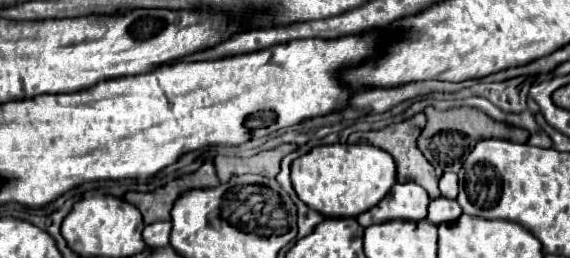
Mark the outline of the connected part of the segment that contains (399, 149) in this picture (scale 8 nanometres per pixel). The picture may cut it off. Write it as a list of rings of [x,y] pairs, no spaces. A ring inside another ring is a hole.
[[[419,113],[419,115],[415,115],[415,117],[411,117],[411,119],[403,121],[403,123],[389,125],[389,127],[385,127],[385,129],[381,129],[381,131],[352,133],[348,137],[347,143],[369,143],[369,145],[375,145],[375,147],[379,147],[379,149],[387,151],[387,153],[395,159],[397,181],[399,183],[413,181],[413,183],[421,185],[421,187],[429,193],[429,197],[431,197],[431,199],[435,199],[435,197],[439,197],[439,195],[441,195],[438,182],[440,176],[443,174],[443,169],[441,169],[441,167],[434,167],[435,165],[431,165],[431,163],[423,157],[423,153],[419,151],[419,147],[417,147],[417,143],[415,143],[423,127],[425,127],[425,113]]]

